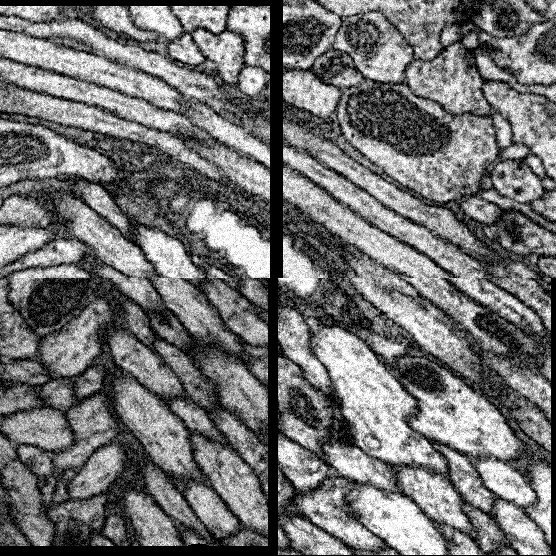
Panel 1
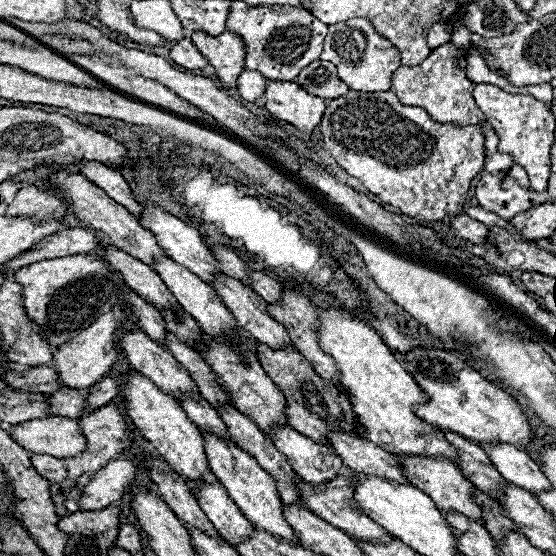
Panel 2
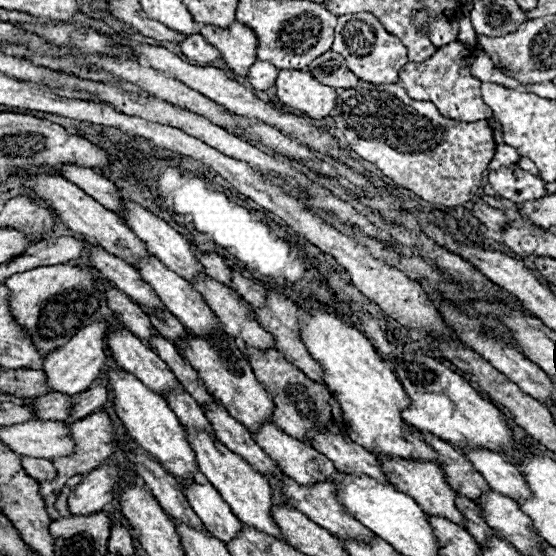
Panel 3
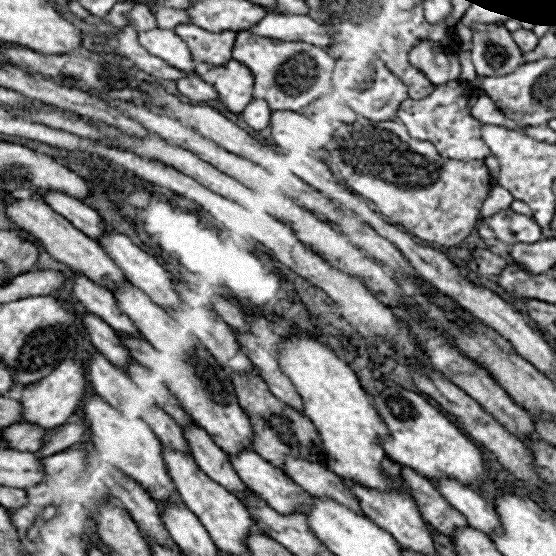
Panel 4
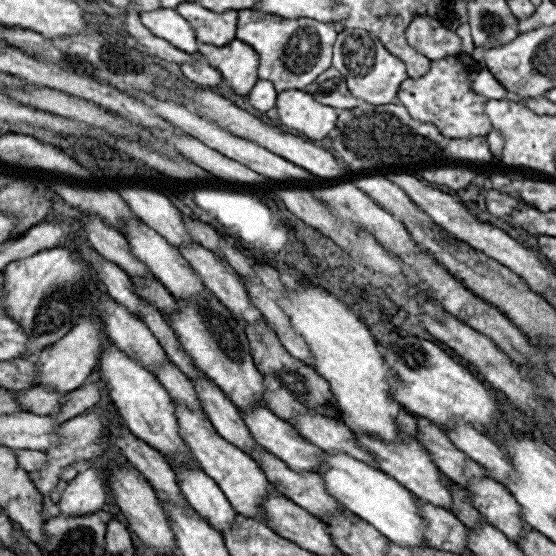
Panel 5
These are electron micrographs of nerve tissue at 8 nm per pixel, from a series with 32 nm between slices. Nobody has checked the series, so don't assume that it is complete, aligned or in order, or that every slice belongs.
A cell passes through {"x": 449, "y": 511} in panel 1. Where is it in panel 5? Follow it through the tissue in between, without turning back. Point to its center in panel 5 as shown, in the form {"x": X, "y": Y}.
{"x": 409, "y": 464}

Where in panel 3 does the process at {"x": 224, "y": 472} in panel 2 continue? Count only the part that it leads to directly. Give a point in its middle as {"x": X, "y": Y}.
{"x": 248, "y": 494}

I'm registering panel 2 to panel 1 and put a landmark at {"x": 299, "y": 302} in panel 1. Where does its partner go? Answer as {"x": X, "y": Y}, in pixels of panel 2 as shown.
{"x": 315, "y": 294}

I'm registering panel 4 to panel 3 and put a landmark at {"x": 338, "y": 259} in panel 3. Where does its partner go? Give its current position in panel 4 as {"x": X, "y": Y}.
{"x": 329, "y": 293}

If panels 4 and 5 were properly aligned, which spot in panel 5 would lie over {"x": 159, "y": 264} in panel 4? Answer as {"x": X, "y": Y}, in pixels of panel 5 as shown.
{"x": 174, "y": 203}

